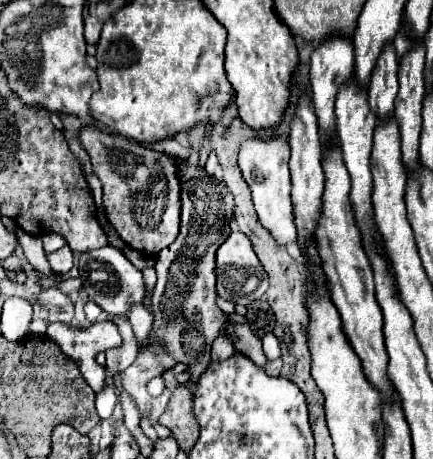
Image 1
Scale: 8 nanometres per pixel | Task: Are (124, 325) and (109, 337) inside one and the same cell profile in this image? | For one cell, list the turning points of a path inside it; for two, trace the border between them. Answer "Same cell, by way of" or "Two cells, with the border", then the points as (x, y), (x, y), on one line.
Two cells, with the border (105, 351), (108, 351), (110, 348), (121, 346), (123, 344), (123, 338), (120, 334), (118, 325), (113, 320), (110, 319)

